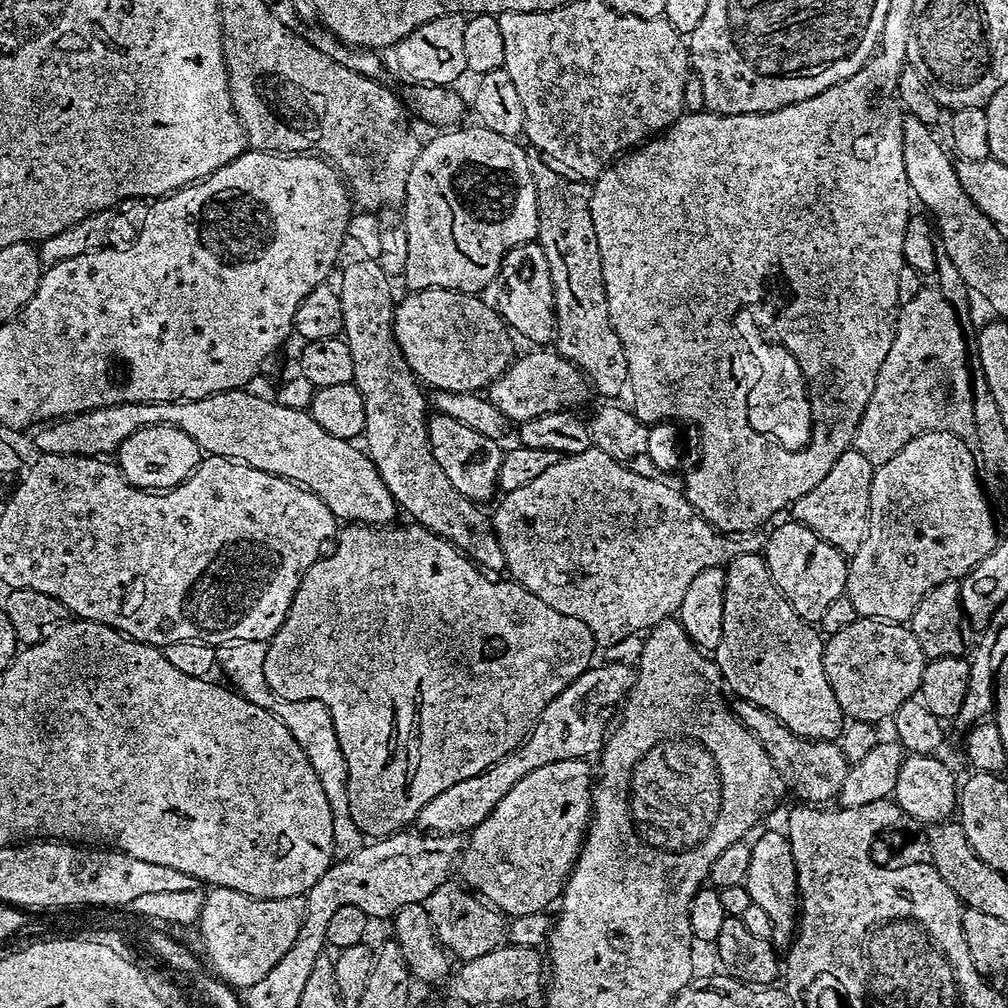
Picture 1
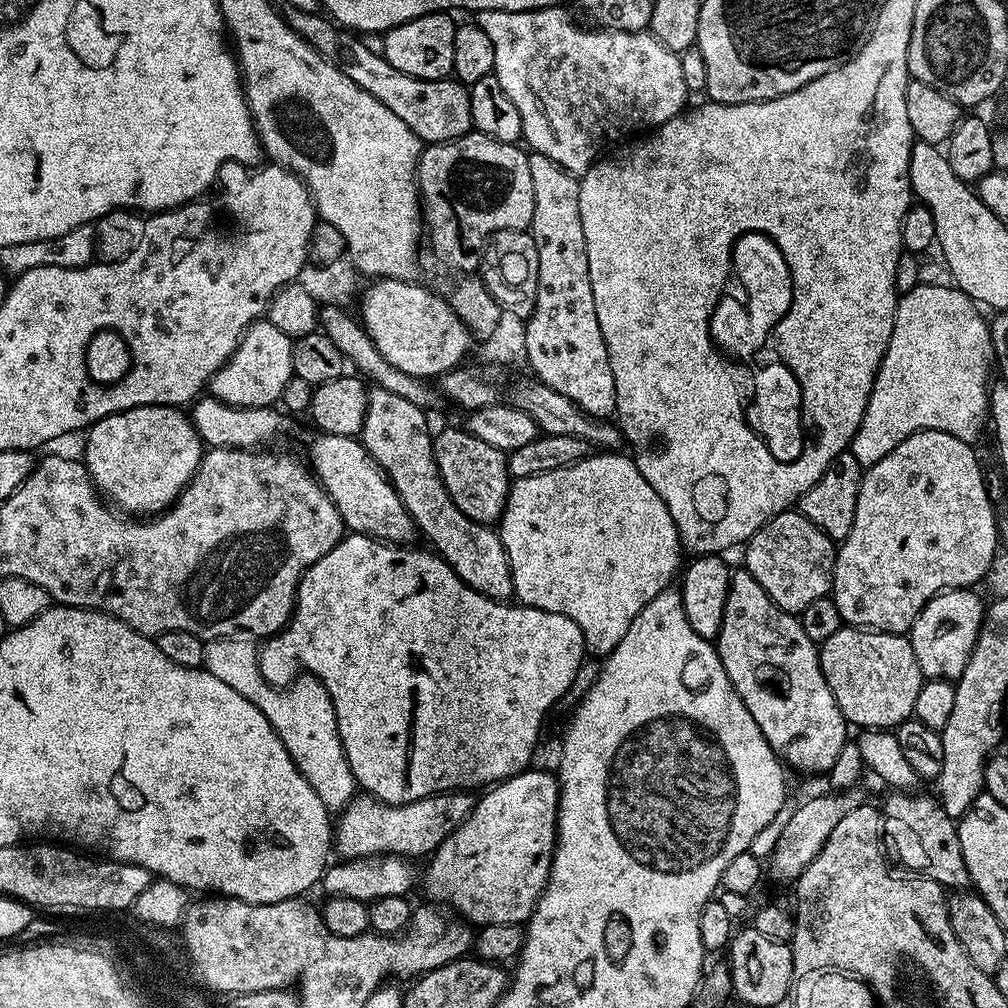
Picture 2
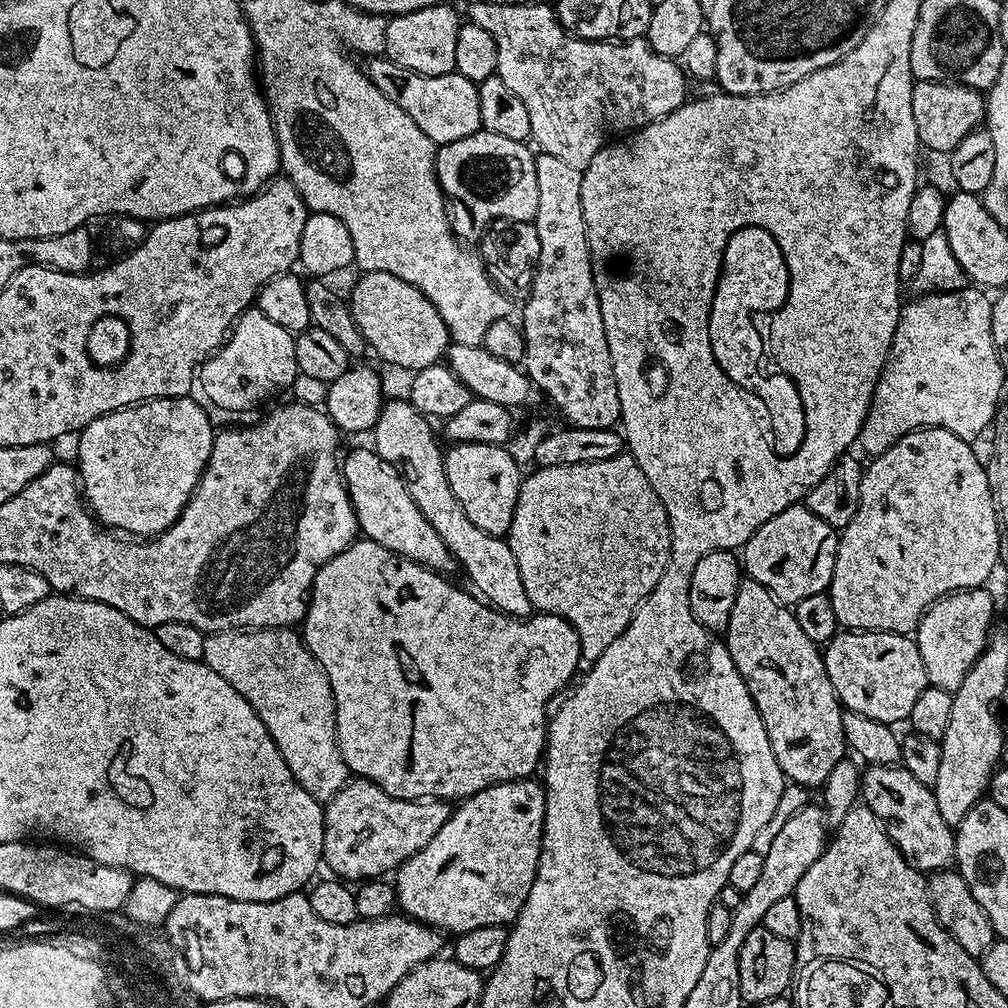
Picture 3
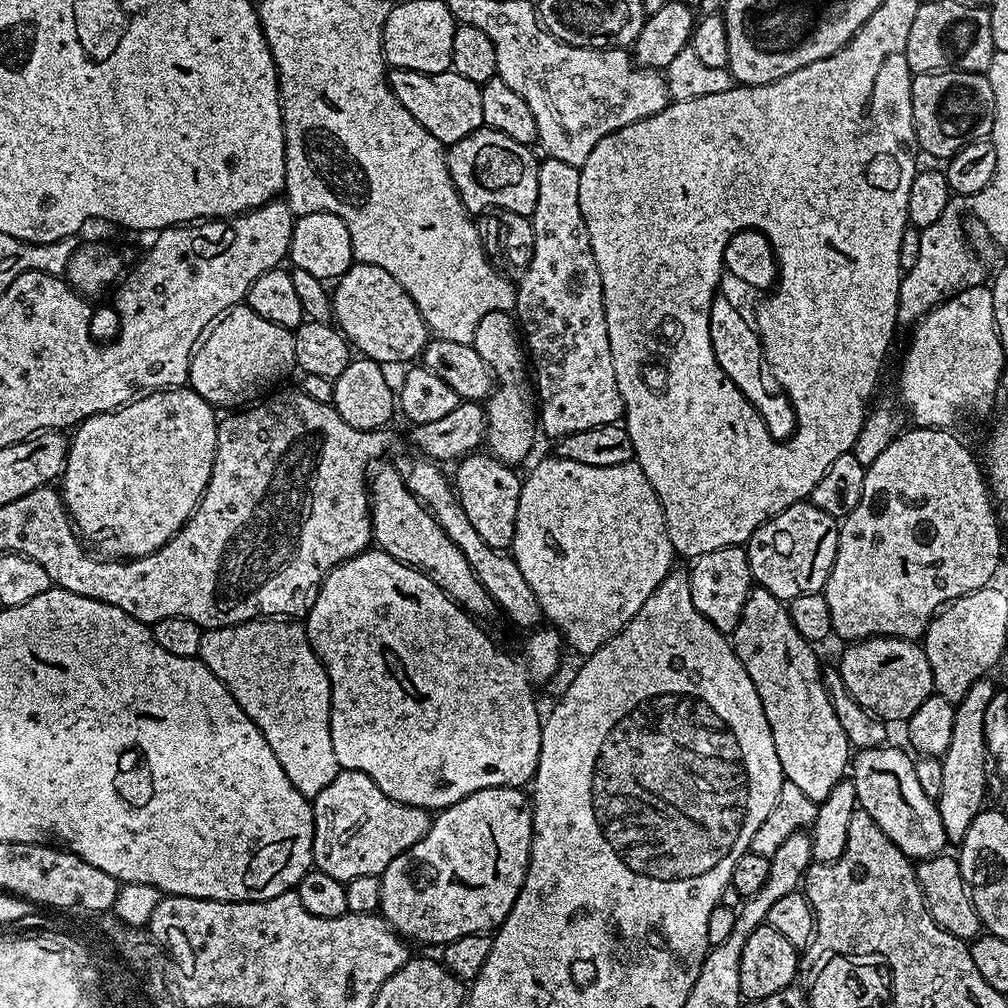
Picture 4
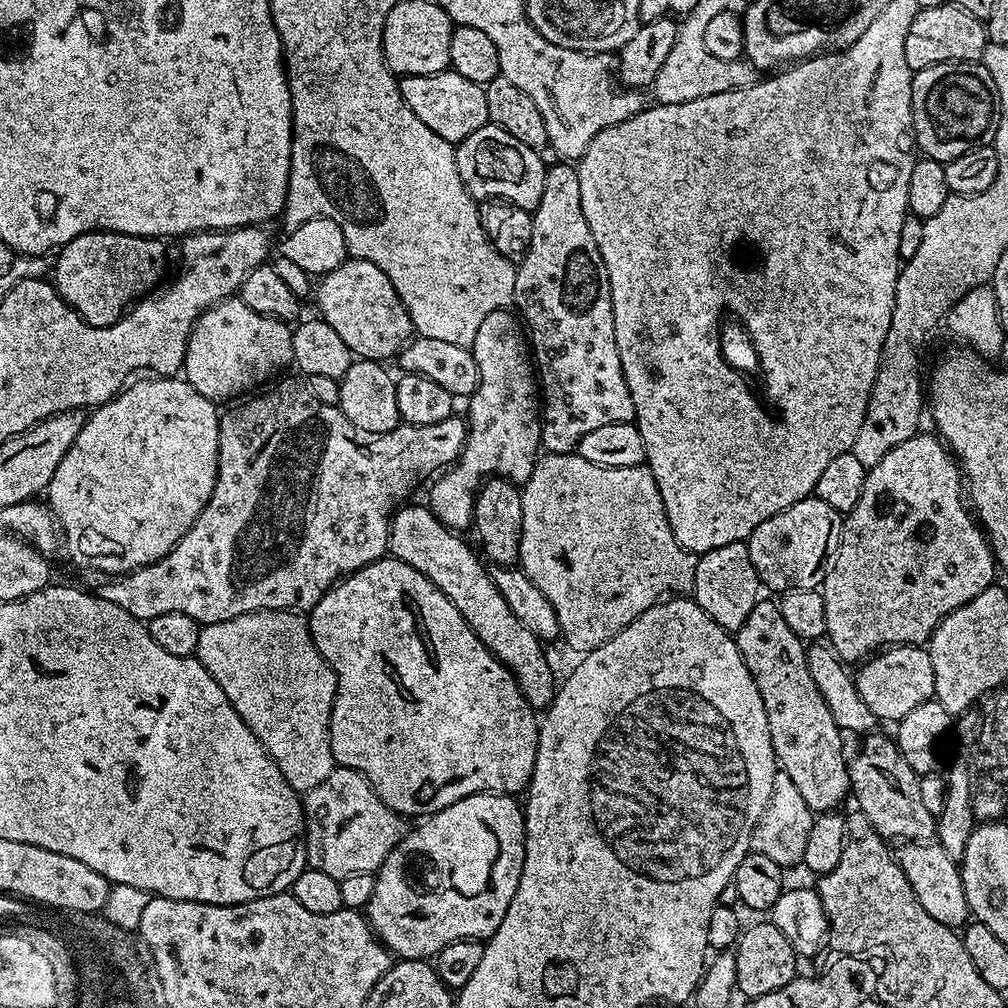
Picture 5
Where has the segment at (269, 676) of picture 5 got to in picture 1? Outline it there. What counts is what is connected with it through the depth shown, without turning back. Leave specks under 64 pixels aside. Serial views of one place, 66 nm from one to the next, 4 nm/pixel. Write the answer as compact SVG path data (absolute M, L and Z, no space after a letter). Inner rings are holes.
M227 641L216 648L217 667L226 674L230 680L229 685L244 696L248 701L254 702L255 705L267 707L268 711L275 714L290 730L290 734L294 734L294 742L298 742L298 746L302 746L302 750L306 754L306 758L310 762L310 766L314 766L314 774L318 774L318 782L322 782L322 788L326 793L327 801L330 802L332 822L331 830L334 832L334 846L332 847L333 859L345 860L350 854L354 854L364 845L364 835L360 828L352 820L349 808L348 796L348 771L344 762L344 756L338 746L336 731L332 726L332 719L322 702L317 700L309 700L307 698L285 698L283 695L272 696L273 691L266 687L264 675L258 667L258 658L254 656L254 644L251 641Z

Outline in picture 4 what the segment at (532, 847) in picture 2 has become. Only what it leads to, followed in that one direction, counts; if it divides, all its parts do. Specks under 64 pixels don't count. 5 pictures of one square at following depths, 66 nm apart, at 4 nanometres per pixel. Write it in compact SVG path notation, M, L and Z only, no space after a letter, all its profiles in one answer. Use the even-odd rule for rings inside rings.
M487 788L462 798L457 804L437 811L432 821L432 829L421 840L414 842L414 846L410 846L410 850L398 854L398 858L394 858L390 862L390 866L386 866L386 870L380 876L382 894L380 895L379 915L383 916L384 921L390 925L393 932L403 936L405 941L417 940L420 944L443 946L454 942L454 938L462 938L466 934L491 933L499 928L502 921L510 914L510 910L522 890L528 869L532 837L532 802L529 793L524 788Z

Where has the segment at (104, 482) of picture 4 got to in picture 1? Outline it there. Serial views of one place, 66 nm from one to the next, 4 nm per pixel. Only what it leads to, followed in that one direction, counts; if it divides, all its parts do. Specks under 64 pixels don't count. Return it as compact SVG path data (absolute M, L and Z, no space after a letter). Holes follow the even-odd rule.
M147 424L144 428L135 428L134 431L120 441L115 449L115 454L120 459L118 472L124 483L132 484L135 488L146 488L149 490L172 488L173 485L180 483L202 459L199 446L193 442L190 436L169 424Z

